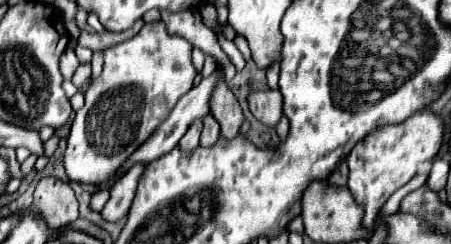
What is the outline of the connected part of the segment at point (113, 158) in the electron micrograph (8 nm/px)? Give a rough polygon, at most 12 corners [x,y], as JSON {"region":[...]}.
{"region":[[163,22],[105,50],[67,136],[69,180],[105,184],[193,88]]}

